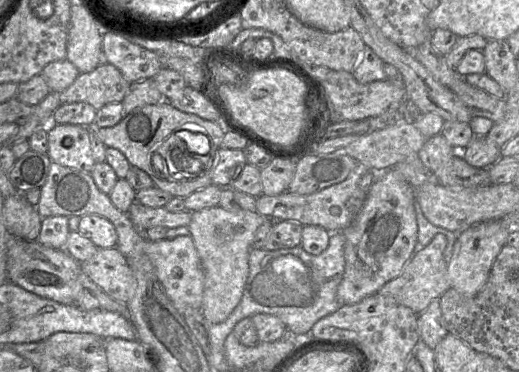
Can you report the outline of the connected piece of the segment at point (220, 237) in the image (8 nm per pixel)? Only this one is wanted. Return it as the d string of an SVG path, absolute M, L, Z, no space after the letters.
M221 206L192 212L187 226L204 272L202 314L212 324L225 321L241 301L249 274L249 253L257 229L267 217L240 209L228 211Z

